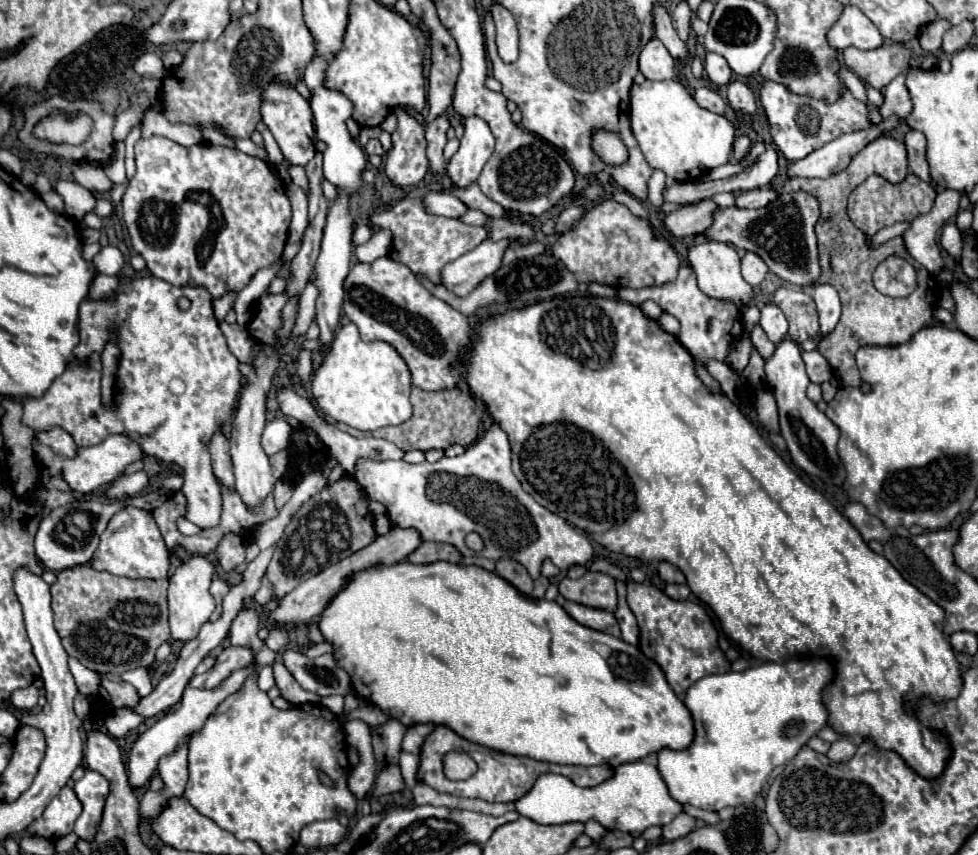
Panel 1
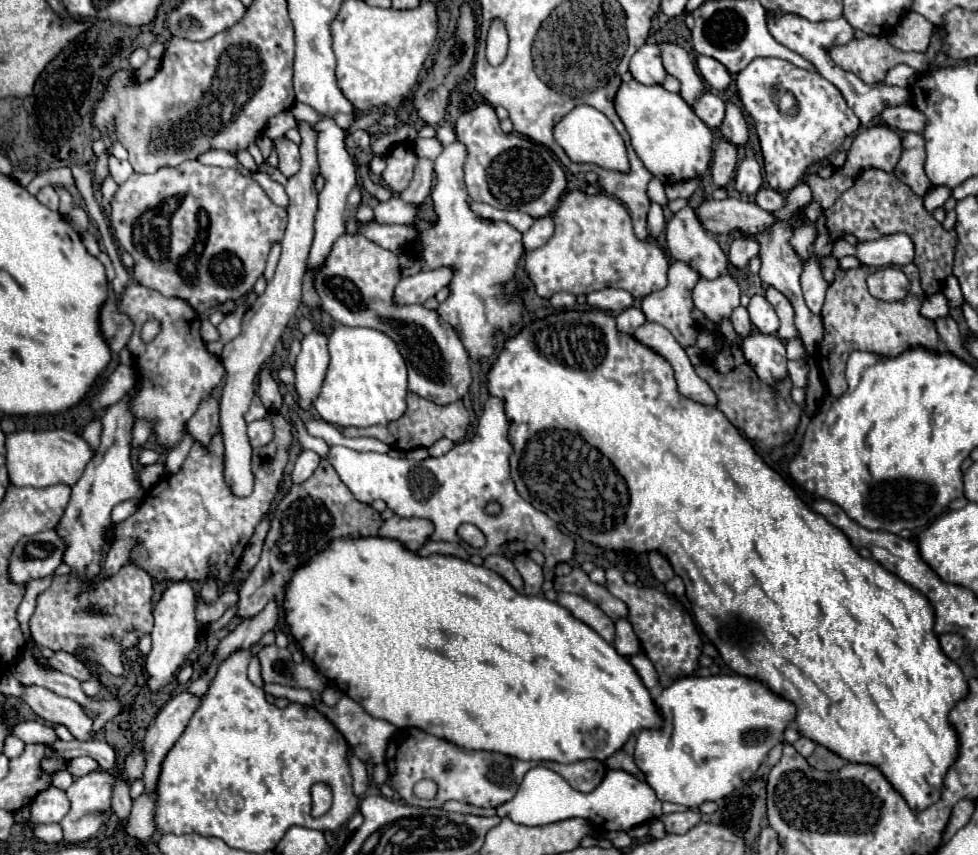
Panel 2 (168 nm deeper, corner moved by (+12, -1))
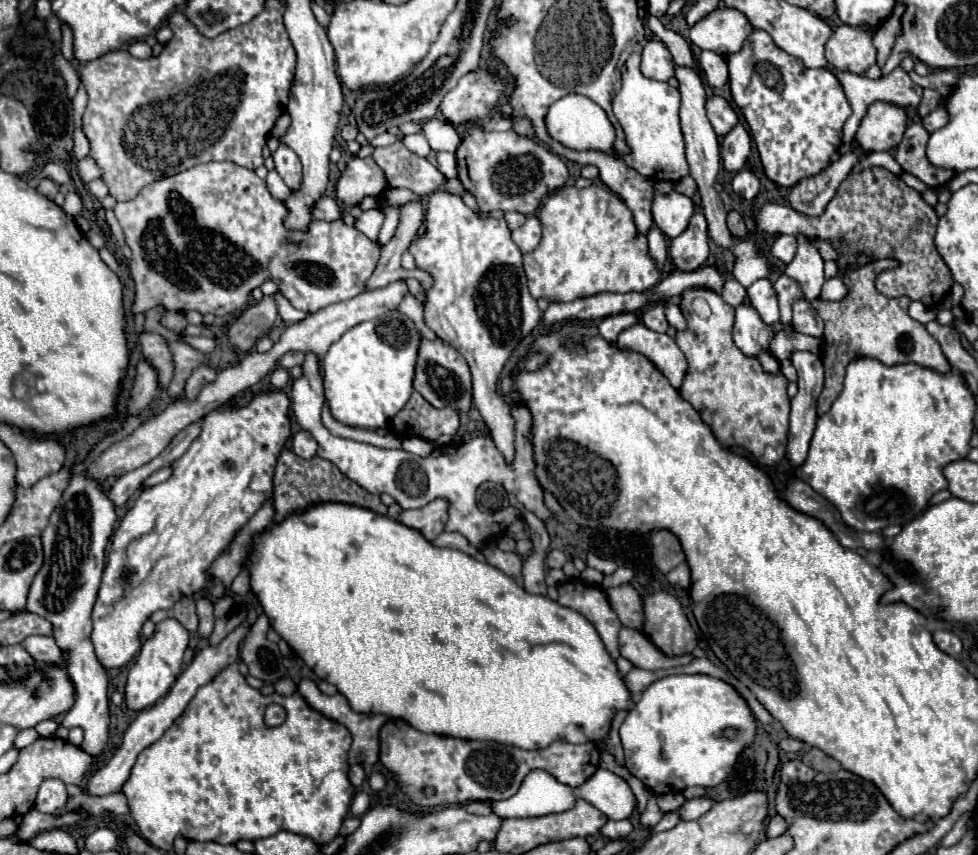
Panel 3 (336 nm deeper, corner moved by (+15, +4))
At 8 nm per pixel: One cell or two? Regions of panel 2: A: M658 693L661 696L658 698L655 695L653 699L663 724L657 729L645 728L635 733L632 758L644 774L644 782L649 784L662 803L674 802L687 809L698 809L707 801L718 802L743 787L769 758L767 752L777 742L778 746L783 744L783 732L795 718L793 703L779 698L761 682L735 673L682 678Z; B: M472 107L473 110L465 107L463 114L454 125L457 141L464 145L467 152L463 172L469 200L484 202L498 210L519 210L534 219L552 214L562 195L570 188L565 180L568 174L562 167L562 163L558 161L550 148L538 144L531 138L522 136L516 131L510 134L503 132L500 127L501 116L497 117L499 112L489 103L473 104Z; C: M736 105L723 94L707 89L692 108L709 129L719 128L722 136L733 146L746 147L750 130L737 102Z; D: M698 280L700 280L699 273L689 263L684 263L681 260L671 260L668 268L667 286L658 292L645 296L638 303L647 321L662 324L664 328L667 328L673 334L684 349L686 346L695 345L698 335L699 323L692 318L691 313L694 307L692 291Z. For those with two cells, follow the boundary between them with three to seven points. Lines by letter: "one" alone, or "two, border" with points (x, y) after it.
A: one
B: one
C: two, border (727, 99), (725, 101), (725, 113), (719, 124), (720, 128)
D: one

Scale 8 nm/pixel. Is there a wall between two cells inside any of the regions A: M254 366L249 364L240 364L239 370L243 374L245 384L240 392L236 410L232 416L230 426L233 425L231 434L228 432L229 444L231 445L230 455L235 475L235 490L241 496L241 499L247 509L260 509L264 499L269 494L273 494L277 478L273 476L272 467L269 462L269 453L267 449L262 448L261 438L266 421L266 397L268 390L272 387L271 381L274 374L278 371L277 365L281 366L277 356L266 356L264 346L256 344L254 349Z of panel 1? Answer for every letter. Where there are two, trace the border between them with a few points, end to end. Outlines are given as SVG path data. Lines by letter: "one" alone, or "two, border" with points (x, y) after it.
A: one

